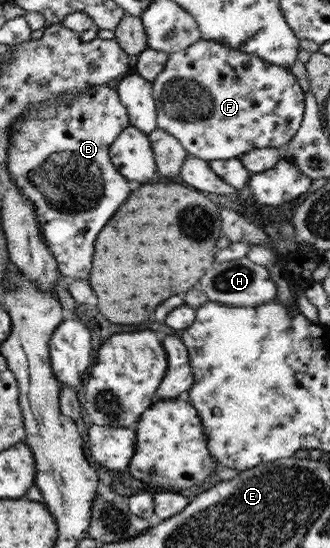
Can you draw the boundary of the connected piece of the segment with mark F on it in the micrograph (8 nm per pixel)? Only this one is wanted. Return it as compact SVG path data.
M201 39L187 49L168 54L165 67L152 83L158 104L158 129L177 138L189 156L208 162L239 158L260 147L282 149L295 137L305 113L303 89L291 73L287 75L287 69L217 40Z

